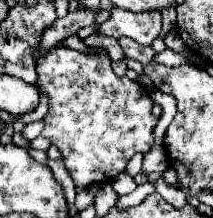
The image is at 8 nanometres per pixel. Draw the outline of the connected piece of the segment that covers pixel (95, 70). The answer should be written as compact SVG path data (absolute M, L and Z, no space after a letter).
M58 45L54 47L36 67L38 71L38 89L48 95L48 115L44 117L44 131L42 135L52 141L52 145L58 147L62 161L74 179L74 185L84 189L98 183L110 183L116 175L124 173L128 161L136 153L148 153L154 145L154 127L158 123L158 117L152 115L154 101L150 95L142 89L138 81L124 77L118 77L112 67L110 59L106 55L86 55L76 49Z

